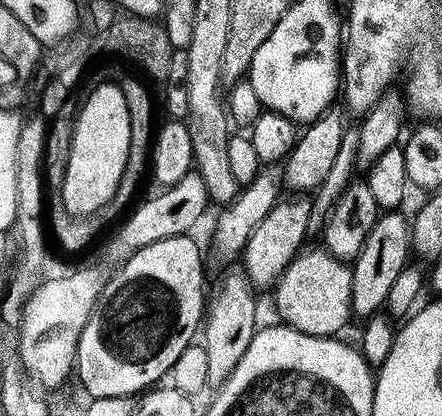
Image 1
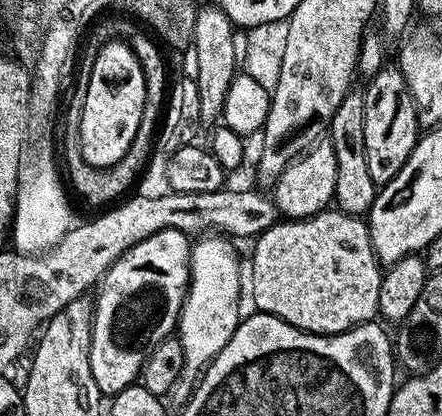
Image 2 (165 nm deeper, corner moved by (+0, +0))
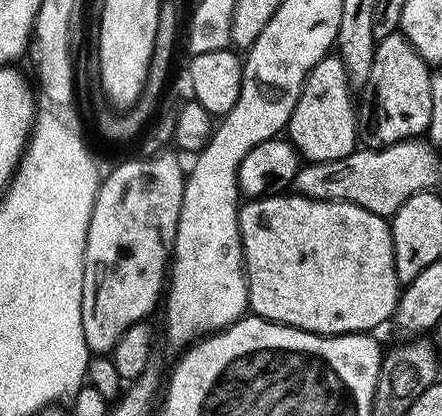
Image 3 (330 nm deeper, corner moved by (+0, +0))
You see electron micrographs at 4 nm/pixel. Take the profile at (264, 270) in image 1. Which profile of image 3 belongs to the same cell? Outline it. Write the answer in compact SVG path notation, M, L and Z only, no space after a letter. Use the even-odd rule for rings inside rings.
M339 55L324 57L304 80L294 114L290 114L286 125L287 139L296 147L297 153L305 161L316 163L334 162L344 159L358 148L356 124L358 128L358 104L352 101L354 89L348 81L348 71Z

